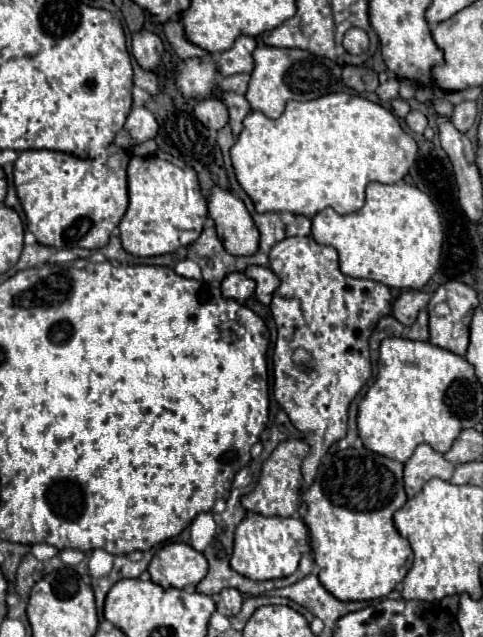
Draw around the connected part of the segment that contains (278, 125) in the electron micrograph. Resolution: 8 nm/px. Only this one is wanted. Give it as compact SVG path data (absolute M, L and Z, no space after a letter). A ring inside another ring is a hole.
M330 93L306 103L290 101L278 119L268 119L264 113L252 111L244 119L244 129L230 149L236 179L252 199L258 213L290 211L308 217L326 207L332 207L342 215L362 209L366 185L370 181L402 181L410 165L416 161L416 155L416 141L402 131L400 123L388 109L348 93Z

